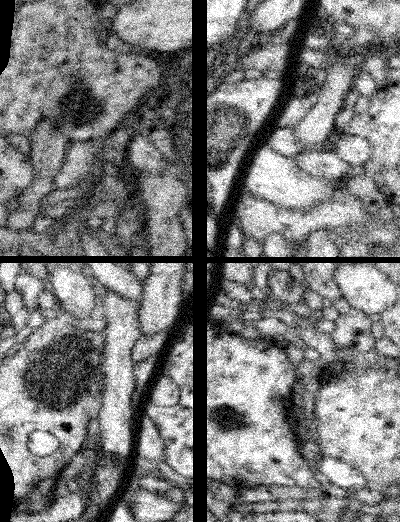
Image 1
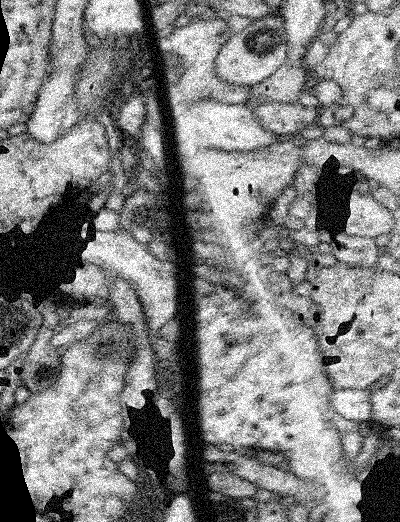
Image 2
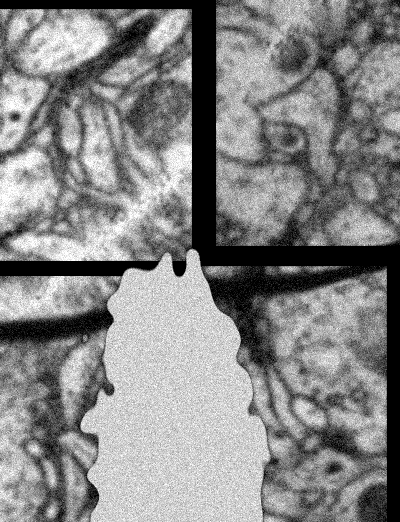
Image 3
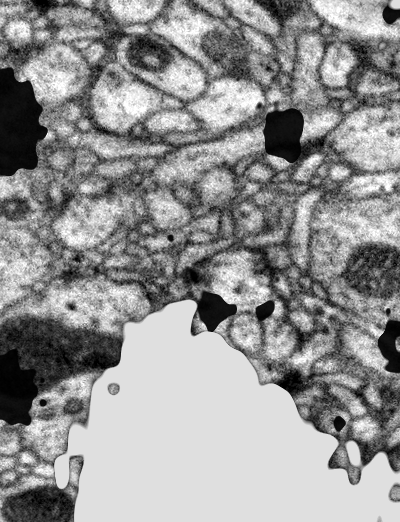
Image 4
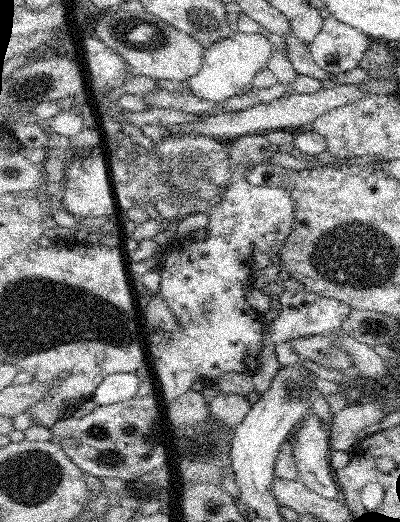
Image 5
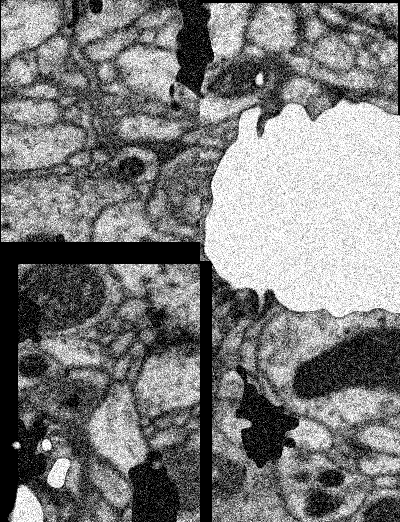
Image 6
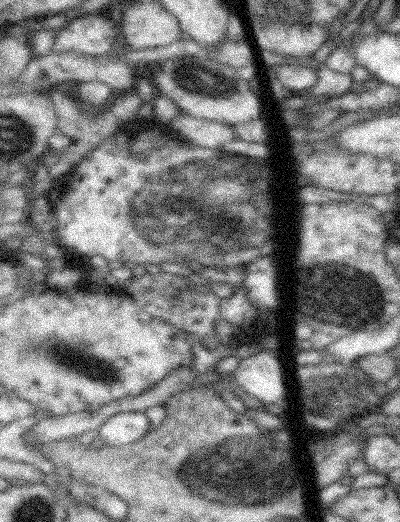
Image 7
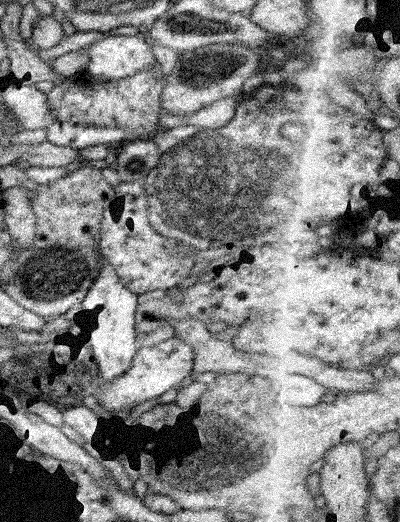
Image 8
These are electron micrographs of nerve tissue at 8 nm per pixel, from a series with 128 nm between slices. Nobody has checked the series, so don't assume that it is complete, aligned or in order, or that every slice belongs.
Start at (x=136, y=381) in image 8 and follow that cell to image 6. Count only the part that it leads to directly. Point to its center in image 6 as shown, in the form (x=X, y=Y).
(x=174, y=378)

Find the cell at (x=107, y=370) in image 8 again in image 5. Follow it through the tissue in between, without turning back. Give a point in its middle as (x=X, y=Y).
(x=253, y=444)

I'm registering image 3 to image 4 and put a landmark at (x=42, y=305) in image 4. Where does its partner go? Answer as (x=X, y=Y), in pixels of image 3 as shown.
(x=369, y=296)

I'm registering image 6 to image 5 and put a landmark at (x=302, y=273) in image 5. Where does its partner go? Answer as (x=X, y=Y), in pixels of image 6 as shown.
(x=107, y=313)

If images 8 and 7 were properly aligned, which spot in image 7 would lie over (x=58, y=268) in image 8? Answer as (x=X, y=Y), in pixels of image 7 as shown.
(x=330, y=289)

